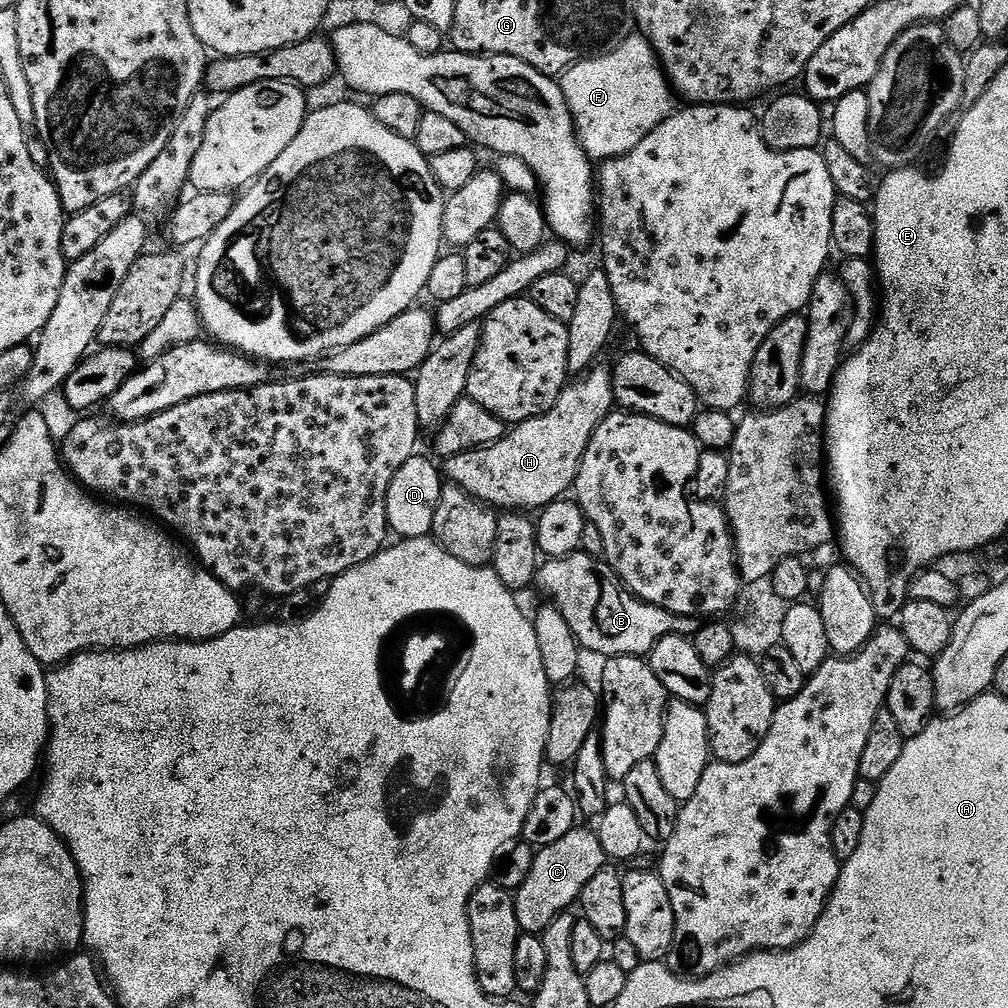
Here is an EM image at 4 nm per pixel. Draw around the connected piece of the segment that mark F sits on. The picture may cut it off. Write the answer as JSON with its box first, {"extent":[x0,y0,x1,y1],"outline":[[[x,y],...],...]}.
{"extent":[558,34,674,162],"outline":[[[639,34],[626,37],[613,52],[583,60],[568,68],[559,77],[558,83],[568,103],[572,122],[576,126],[576,135],[584,145],[584,151],[596,162],[615,160],[616,157],[634,150],[634,146],[638,146],[642,138],[649,136],[674,111],[674,105],[671,104],[674,92],[666,83],[664,69],[660,66],[656,51],[652,49],[647,38]]]}

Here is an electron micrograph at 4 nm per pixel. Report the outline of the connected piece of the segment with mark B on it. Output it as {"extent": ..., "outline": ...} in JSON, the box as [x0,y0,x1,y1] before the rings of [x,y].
{"extent":[536,550,701,658],"outline":[[[581,550],[571,552],[569,556],[563,556],[557,560],[548,558],[541,563],[537,574],[536,584],[546,595],[551,603],[566,618],[574,638],[580,643],[585,653],[597,652],[600,658],[611,658],[614,656],[639,656],[647,657],[653,646],[662,638],[673,634],[691,637],[700,628],[701,621],[694,616],[675,616],[673,612],[662,610],[653,604],[647,604],[639,600],[633,592],[625,590],[619,583],[613,582],[614,577],[611,568],[601,562],[595,555],[589,555]]]}

